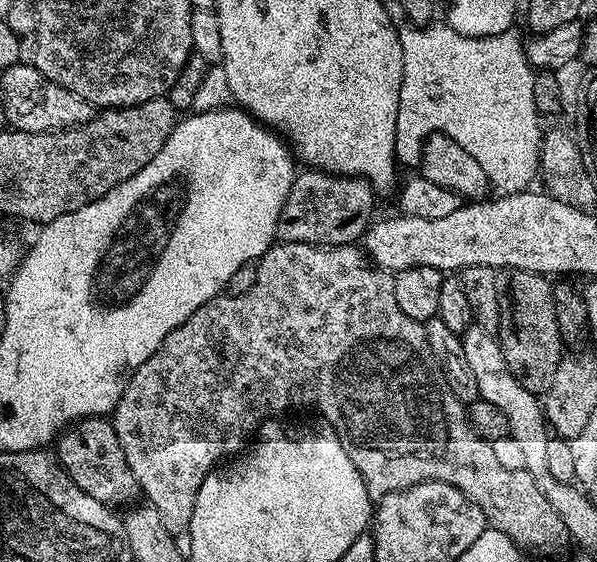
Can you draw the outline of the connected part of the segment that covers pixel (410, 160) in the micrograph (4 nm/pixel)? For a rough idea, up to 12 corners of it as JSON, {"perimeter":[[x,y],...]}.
{"perimeter":[[399,29],[395,159],[445,135],[510,195],[540,170],[517,29]]}

